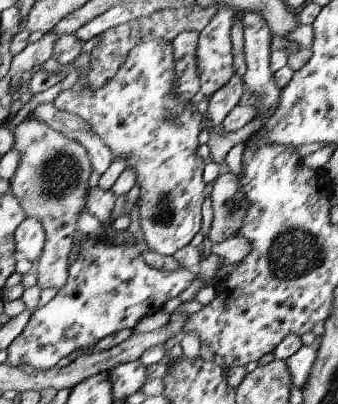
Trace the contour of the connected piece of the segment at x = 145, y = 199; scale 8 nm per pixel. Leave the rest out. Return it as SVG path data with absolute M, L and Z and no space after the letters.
M150 40L146 44L138 44L130 50L128 60L120 66L118 74L106 82L98 90L90 90L88 86L78 86L78 82L66 90L60 92L54 100L54 110L64 110L70 114L80 116L94 134L110 148L114 160L124 156L126 168L134 168L136 182L140 186L138 196L138 214L140 214L140 228L142 236L150 248L150 252L156 252L160 256L174 256L180 248L188 246L192 236L200 232L200 204L204 200L202 190L202 170L204 162L196 156L196 136L200 132L200 120L202 114L196 114L196 100L190 102L178 102L172 94L174 84L174 54L172 54L172 42L166 40Z

